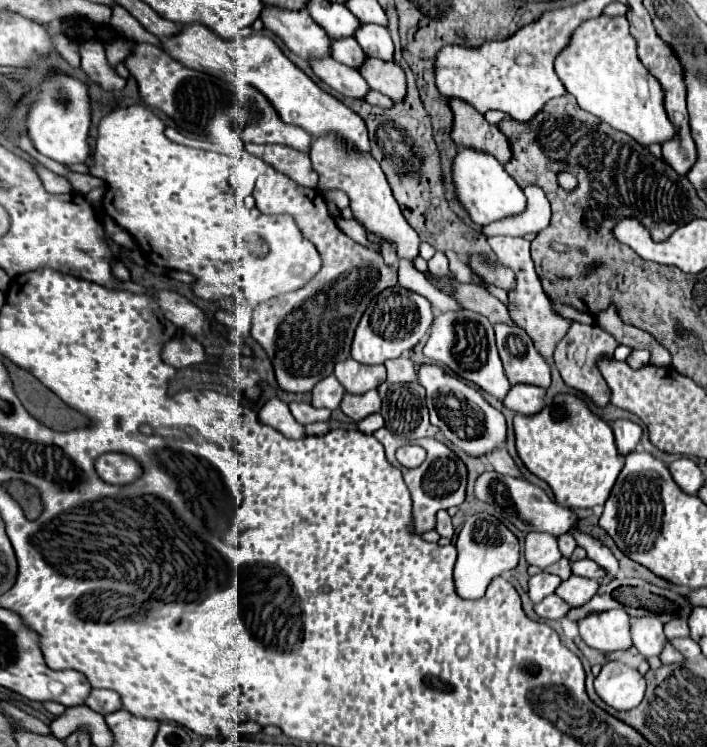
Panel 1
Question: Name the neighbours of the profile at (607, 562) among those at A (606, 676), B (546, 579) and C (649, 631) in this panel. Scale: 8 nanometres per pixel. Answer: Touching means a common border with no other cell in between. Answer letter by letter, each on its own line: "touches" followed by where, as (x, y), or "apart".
A: apart
B: apart
C: apart

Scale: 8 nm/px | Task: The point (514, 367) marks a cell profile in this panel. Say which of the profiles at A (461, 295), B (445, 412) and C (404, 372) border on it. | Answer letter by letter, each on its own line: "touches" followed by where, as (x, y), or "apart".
A: touches (503, 324)
B: apart
C: apart

